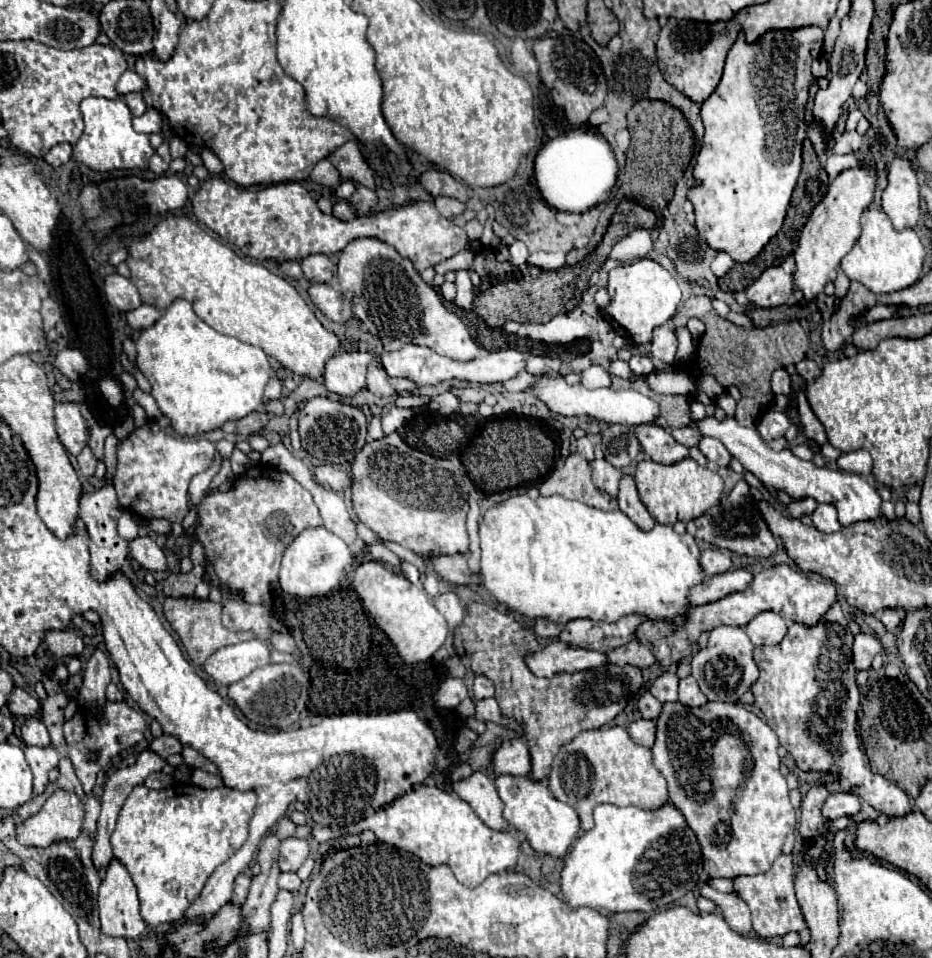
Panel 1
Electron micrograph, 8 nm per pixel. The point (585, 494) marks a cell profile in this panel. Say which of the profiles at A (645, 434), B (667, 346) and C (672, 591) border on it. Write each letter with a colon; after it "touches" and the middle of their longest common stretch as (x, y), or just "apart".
A: apart
B: apart
C: touches (578, 501)

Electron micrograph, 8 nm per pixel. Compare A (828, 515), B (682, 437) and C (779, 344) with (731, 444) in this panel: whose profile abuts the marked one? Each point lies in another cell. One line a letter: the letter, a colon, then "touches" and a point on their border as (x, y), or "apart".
A: touches (836, 510)
B: touches (696, 429)
C: touches (742, 424)

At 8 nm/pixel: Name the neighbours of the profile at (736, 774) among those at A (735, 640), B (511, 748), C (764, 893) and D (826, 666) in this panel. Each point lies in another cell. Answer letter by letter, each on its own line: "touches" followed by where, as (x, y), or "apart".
A: touches (723, 702)
B: apart
C: touches (757, 873)
D: touches (773, 730)

